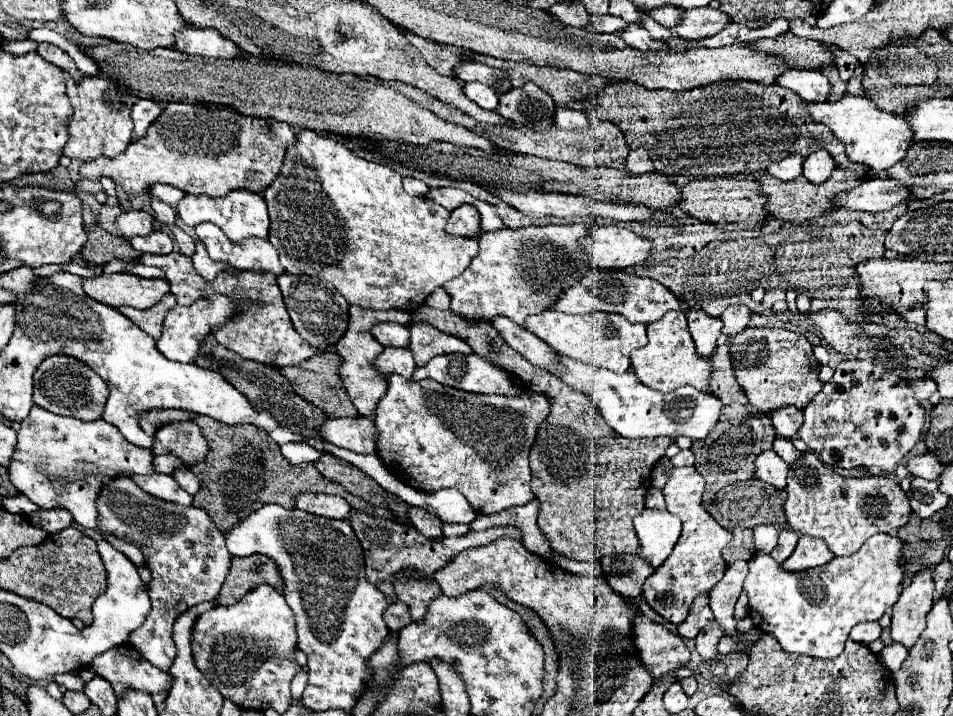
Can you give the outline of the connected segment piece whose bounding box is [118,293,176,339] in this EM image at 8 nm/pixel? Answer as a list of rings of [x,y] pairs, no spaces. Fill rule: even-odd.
[[[166,293],[162,297],[162,301],[158,301],[152,309],[146,309],[146,311],[138,311],[138,309],[132,309],[132,307],[120,307],[118,311],[122,315],[126,315],[130,321],[134,321],[144,333],[148,333],[150,337],[158,339],[160,333],[162,333],[162,321],[164,321],[164,315],[176,305],[176,297],[174,293]]]

